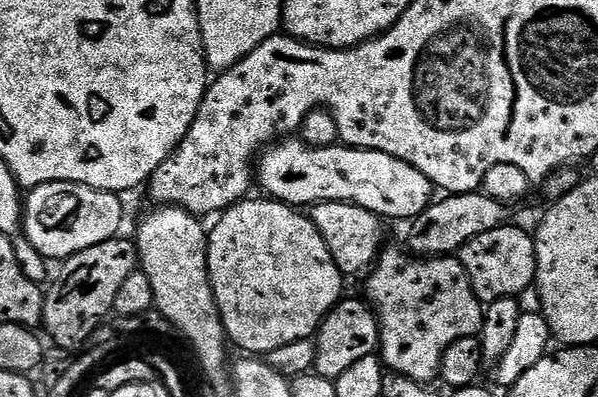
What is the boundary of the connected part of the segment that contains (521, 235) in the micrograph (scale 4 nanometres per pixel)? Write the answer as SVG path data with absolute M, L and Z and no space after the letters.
M506 223L479 235L459 250L459 260L471 279L473 294L483 303L508 297L520 298L525 288L537 280L537 256L533 246L533 233Z

